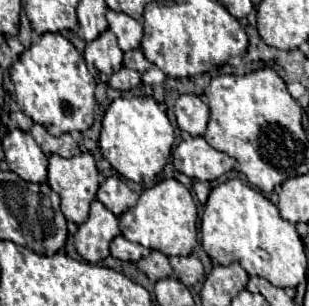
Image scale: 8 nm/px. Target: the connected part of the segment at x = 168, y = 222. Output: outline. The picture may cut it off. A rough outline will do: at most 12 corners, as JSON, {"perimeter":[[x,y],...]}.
{"perimeter":[[177,179],[145,189],[119,217],[125,239],[191,255],[197,207]]}

